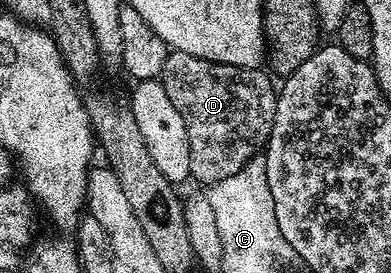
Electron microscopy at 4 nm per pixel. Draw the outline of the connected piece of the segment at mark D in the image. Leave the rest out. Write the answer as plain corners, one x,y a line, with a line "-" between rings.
169,51
158,82
166,90
166,98
182,114
182,122
186,122
191,179
204,184
200,186
211,186
238,174
244,163
267,145
274,126
278,91
271,79
263,67
239,68

